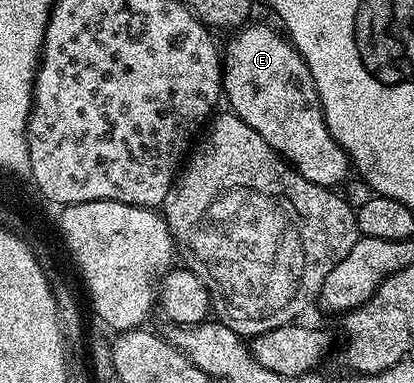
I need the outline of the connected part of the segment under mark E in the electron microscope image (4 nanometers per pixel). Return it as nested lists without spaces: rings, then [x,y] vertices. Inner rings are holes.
[[[254,22],[242,27],[232,37],[236,38],[228,44],[227,50],[225,46],[222,93],[225,95],[225,102],[231,105],[228,106],[230,113],[245,120],[245,124],[249,124],[249,128],[253,128],[257,136],[261,136],[261,140],[269,144],[269,148],[276,150],[284,162],[291,163],[301,176],[305,176],[305,180],[328,188],[342,187],[348,181],[347,173],[352,173],[351,160],[339,147],[337,140],[333,140],[325,124],[317,84],[313,84],[313,76],[305,60],[278,29],[275,31],[263,22]]]

